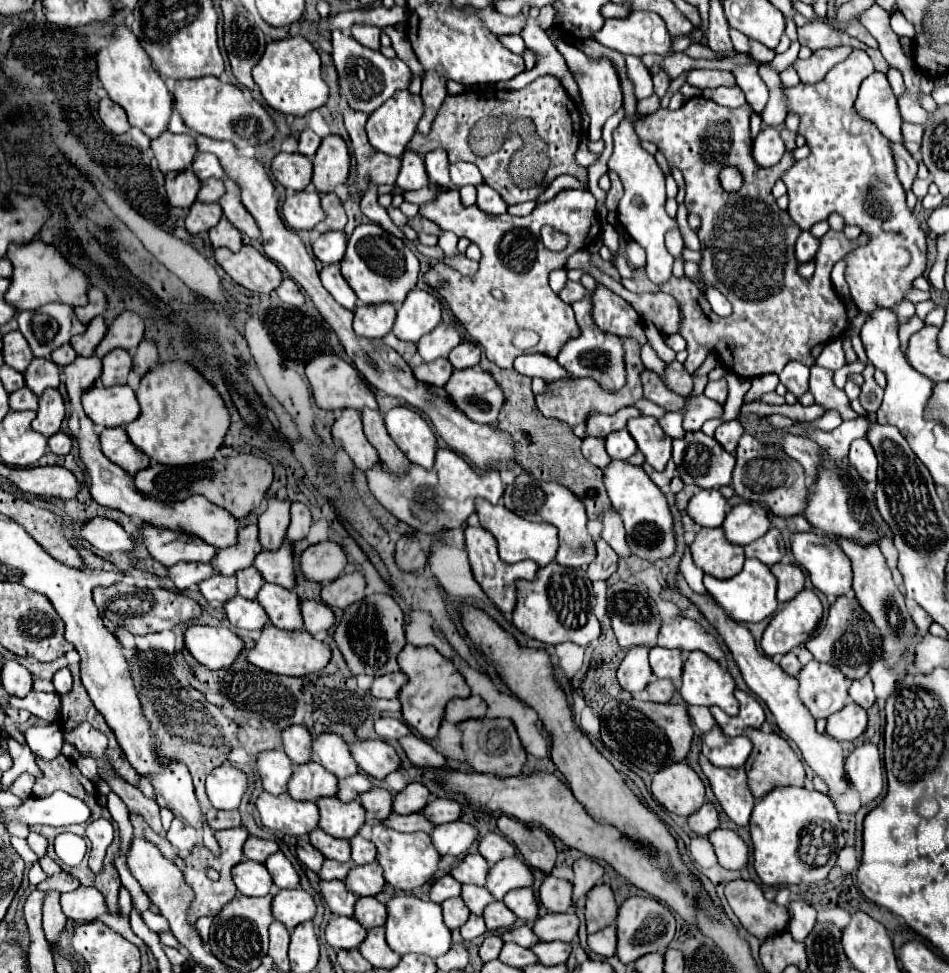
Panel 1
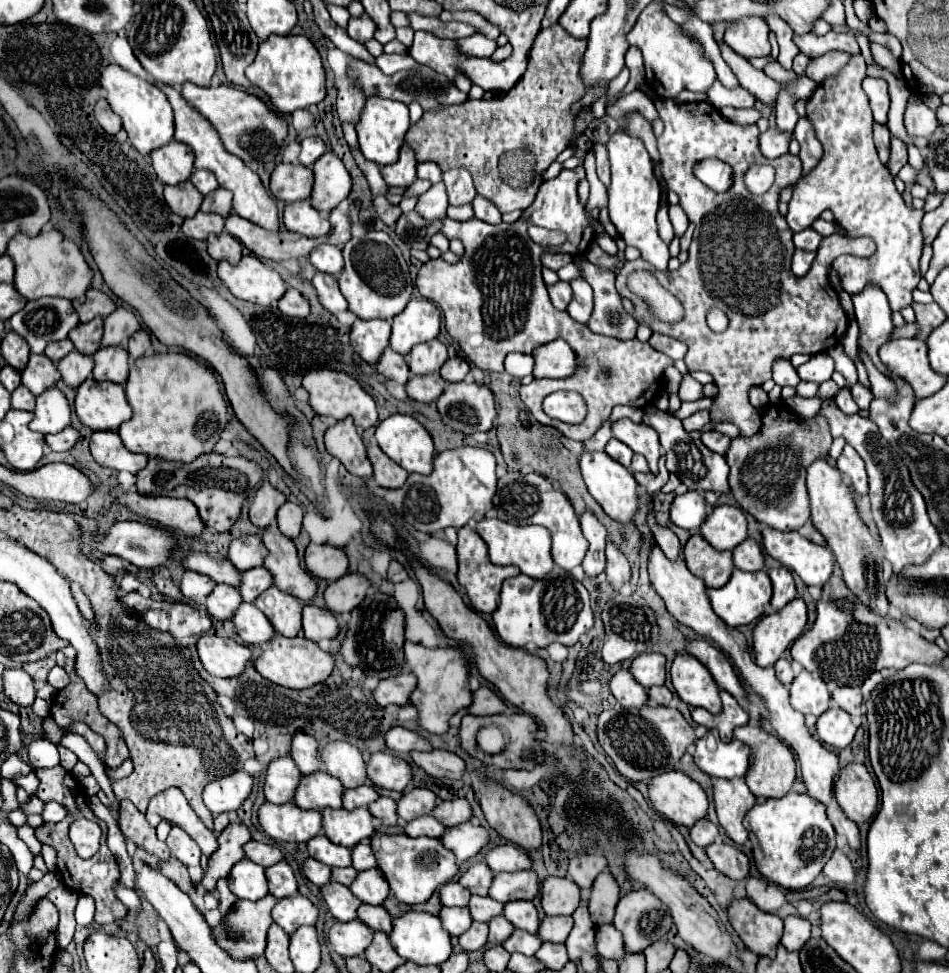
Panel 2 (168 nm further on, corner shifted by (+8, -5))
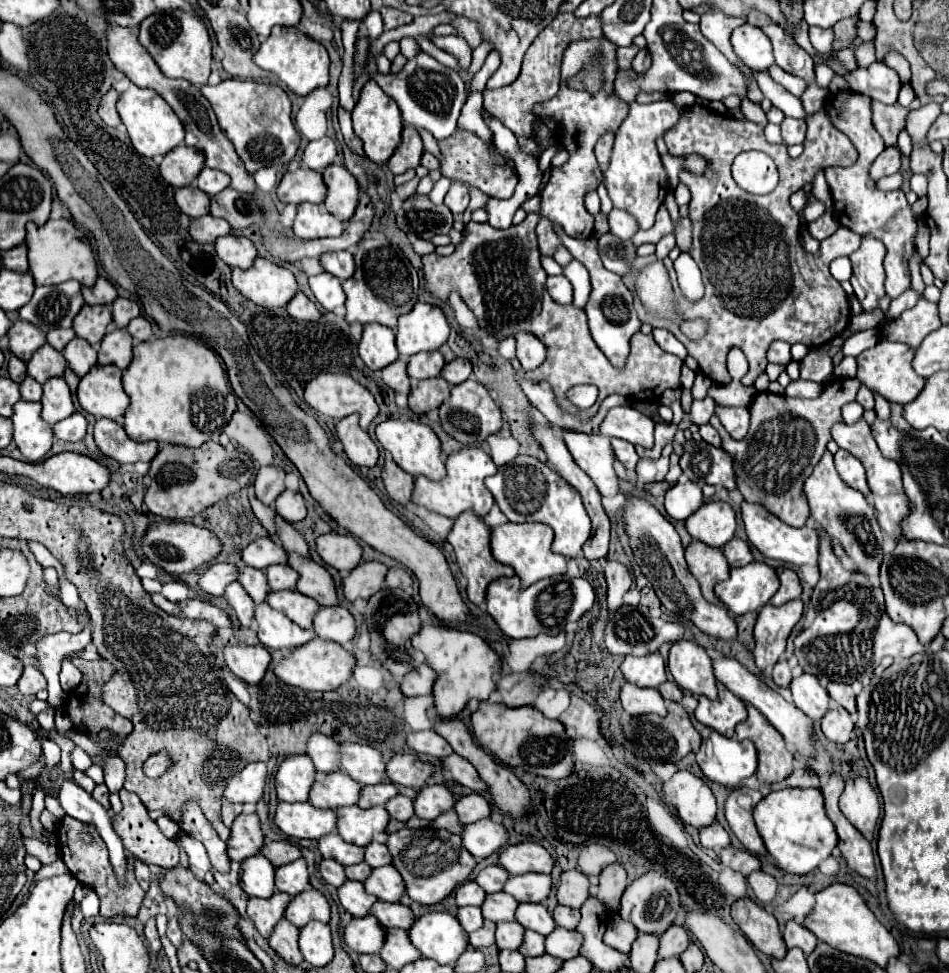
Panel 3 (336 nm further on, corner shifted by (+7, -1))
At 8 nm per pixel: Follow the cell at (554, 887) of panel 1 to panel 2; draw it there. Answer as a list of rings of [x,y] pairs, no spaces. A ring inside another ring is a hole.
[[[546,877],[540,889],[546,915],[572,915],[580,903],[580,889],[566,877]]]

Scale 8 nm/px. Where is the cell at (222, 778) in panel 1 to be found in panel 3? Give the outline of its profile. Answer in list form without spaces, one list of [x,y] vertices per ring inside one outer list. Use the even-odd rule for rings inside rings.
[[[251,763],[241,773],[233,775],[225,789],[225,799],[231,803],[257,803],[263,797],[267,777],[265,763]]]

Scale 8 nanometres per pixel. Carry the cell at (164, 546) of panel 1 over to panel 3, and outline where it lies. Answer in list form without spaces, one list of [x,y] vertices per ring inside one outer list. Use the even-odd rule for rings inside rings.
[[[249,565],[241,567],[243,575],[239,575],[239,583],[243,585],[243,589],[251,595],[251,599],[255,603],[265,603],[267,595],[269,595],[269,585],[267,585],[267,575],[261,569],[253,569]]]

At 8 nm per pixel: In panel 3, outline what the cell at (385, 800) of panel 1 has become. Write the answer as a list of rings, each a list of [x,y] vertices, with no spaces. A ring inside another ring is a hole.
[[[397,795],[393,797],[391,801],[385,803],[385,809],[389,811],[389,815],[397,821],[409,821],[413,815],[415,815],[415,807],[413,807],[413,801],[405,795]]]

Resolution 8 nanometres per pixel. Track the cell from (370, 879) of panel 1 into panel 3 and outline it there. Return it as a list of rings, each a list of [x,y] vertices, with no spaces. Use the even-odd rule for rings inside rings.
[[[385,865],[371,871],[369,879],[365,881],[365,889],[381,901],[399,903],[399,899],[405,895],[405,881],[393,865]]]

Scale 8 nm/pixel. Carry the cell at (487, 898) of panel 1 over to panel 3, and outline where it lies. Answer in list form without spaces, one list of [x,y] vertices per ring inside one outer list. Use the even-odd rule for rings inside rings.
[[[491,893],[491,895],[487,895],[481,909],[483,909],[485,919],[499,923],[499,921],[515,921],[517,905],[519,905],[519,901],[511,899],[511,895],[507,895],[507,893]]]

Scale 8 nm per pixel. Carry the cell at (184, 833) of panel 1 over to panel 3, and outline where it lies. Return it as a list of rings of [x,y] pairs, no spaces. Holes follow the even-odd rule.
[[[181,833],[181,835],[177,837],[177,843],[179,843],[179,845],[185,849],[185,853],[189,855],[189,863],[191,863],[193,869],[199,869],[199,871],[203,871],[203,873],[207,873],[207,871],[211,869],[209,855],[207,855],[203,843],[199,843],[197,839],[193,839],[193,837],[187,835],[187,833]]]

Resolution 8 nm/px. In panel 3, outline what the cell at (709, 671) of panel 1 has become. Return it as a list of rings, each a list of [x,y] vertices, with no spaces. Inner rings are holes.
[[[681,639],[671,645],[669,671],[683,691],[715,699],[717,687],[713,675],[713,661],[707,651],[695,641]]]

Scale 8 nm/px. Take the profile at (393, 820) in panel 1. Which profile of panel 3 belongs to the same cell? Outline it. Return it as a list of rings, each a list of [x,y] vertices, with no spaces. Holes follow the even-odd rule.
[[[449,811],[449,813],[439,815],[439,819],[435,819],[431,825],[437,827],[437,829],[447,829],[451,833],[461,833],[463,827],[465,827],[463,823],[459,823],[459,817],[457,817],[455,811]]]

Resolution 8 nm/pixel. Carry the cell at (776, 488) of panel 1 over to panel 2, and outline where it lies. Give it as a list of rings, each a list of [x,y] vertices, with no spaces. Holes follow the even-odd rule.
[[[768,405],[762,413],[762,429],[752,437],[736,437],[730,443],[726,461],[730,465],[730,491],[736,503],[760,523],[794,531],[810,517],[806,493],[806,467],[828,453],[832,435],[826,419],[816,415],[814,423],[800,419],[786,405]]]

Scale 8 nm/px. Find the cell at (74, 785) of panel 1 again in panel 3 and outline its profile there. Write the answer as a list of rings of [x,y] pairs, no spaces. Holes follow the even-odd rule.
[[[65,817],[61,823],[59,823],[59,847],[61,847],[61,857],[65,861],[65,865],[69,867],[71,875],[75,875],[75,879],[83,885],[91,885],[95,887],[99,899],[101,899],[101,915],[103,917],[115,917],[115,915],[129,915],[129,917],[135,917],[139,907],[141,907],[141,901],[145,897],[145,891],[141,889],[141,885],[137,883],[135,875],[133,875],[133,863],[135,859],[127,859],[127,875],[125,875],[125,887],[119,885],[117,877],[115,877],[115,871],[111,867],[111,861],[109,861],[109,853],[107,853],[107,847],[103,843],[103,839],[99,839],[99,833],[95,831],[95,827],[91,825],[83,825],[79,823],[77,819],[69,819]],[[83,831],[87,831],[93,841],[91,843],[83,843],[83,839],[79,837]]]

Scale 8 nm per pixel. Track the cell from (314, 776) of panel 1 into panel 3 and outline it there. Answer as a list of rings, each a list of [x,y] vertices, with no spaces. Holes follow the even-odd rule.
[[[343,771],[321,775],[311,789],[309,803],[319,809],[337,809],[345,805],[357,805],[361,797],[361,785]]]

